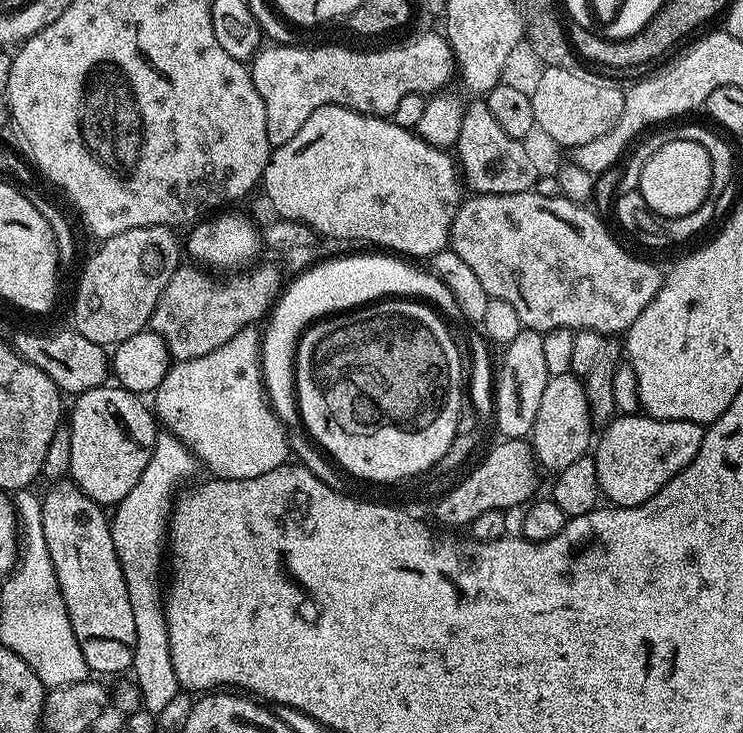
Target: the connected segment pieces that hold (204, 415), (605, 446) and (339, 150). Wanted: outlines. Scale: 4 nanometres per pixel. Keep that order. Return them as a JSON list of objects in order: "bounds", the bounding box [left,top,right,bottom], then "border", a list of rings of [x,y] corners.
[{"bounds":[109,327,289,716],"border":[[[259,327],[238,330],[230,342],[218,346],[218,350],[210,350],[210,354],[202,354],[202,358],[173,363],[166,378],[162,378],[156,388],[154,399],[157,421],[163,427],[165,424],[177,437],[164,431],[157,435],[150,462],[146,462],[146,470],[142,470],[142,478],[138,478],[138,482],[134,482],[134,490],[115,505],[109,524],[135,618],[132,674],[136,676],[134,682],[140,692],[143,709],[157,716],[180,691],[170,659],[160,570],[164,552],[166,556],[165,536],[170,528],[174,501],[189,483],[187,480],[196,464],[192,452],[212,471],[213,477],[221,480],[258,478],[258,474],[266,474],[266,470],[285,464],[289,456],[288,440],[284,437],[286,429],[266,395]]]},{"bounds":[594,414,705,508],"border":[[[620,414],[601,432],[604,433],[600,441],[598,436],[594,444],[594,459],[603,499],[618,508],[633,508],[654,498],[654,494],[663,490],[692,462],[702,446],[705,429],[685,420],[656,420],[643,414]]]},{"bounds":[262,104,462,258],"border":[[[337,104],[322,106],[318,110],[314,110],[314,114],[310,114],[310,118],[306,118],[306,122],[302,122],[302,130],[298,130],[298,134],[294,134],[294,138],[290,138],[290,142],[286,142],[269,155],[262,181],[262,189],[264,188],[265,194],[268,195],[268,200],[272,203],[272,208],[276,211],[275,215],[279,219],[296,220],[311,228],[317,237],[329,236],[332,240],[361,240],[364,244],[377,244],[380,247],[377,249],[387,250],[389,253],[399,254],[404,258],[416,258],[412,256],[430,258],[443,248],[449,247],[454,214],[460,209],[462,203],[460,186],[462,188],[457,161],[445,149],[430,146],[423,138],[416,135],[413,129],[398,126],[391,118],[363,116],[360,112],[343,108]]]}]

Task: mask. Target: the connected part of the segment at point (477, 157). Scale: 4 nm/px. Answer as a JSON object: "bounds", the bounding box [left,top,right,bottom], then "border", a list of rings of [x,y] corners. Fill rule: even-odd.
{"bounds":[454,98,538,196],"border":[[[476,98],[464,110],[462,130],[458,130],[458,142],[454,152],[462,169],[463,181],[472,187],[473,193],[489,196],[490,194],[518,194],[527,192],[535,185],[538,175],[533,163],[523,149],[523,140],[515,140],[498,126],[494,114],[490,114],[487,103]]]}

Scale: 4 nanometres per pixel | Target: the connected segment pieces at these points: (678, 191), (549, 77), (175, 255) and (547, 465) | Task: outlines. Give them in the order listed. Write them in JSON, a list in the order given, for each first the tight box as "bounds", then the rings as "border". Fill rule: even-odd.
[{"bounds":[638,138,712,220],"border":[[[673,138],[641,166],[638,194],[657,216],[668,216],[673,220],[694,214],[694,210],[709,203],[712,196],[712,156],[706,154],[696,140]]]},{"bounds":[532,67,624,150],"border":[[[545,67],[542,78],[532,94],[532,105],[534,106],[534,118],[536,128],[550,136],[556,146],[564,150],[571,150],[594,142],[594,138],[602,138],[622,118],[622,106],[624,105],[623,87],[619,88],[612,80],[607,80],[607,75],[592,72],[580,72],[576,68],[554,69]]]},{"bounds":[72,226,182,346],"border":[[[150,226],[126,230],[103,241],[89,258],[76,288],[76,305],[72,308],[75,331],[105,346],[121,344],[145,331],[152,323],[154,306],[158,306],[166,282],[174,278],[182,264],[182,244],[176,241],[176,235],[171,228]]]},{"bounds":[530,372,594,474],"border":[[[572,372],[551,377],[542,394],[542,403],[538,406],[538,418],[534,418],[534,426],[530,433],[532,455],[537,465],[543,471],[545,468],[549,474],[566,470],[570,462],[582,458],[589,451],[590,441],[593,439],[592,431],[594,425],[581,377]]]}]

